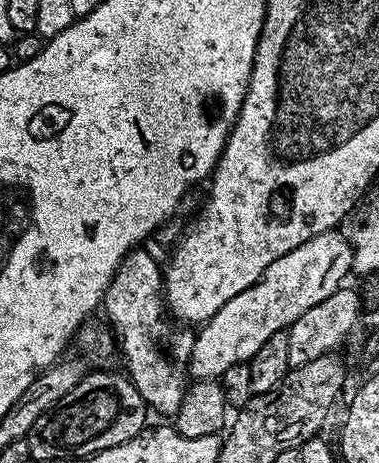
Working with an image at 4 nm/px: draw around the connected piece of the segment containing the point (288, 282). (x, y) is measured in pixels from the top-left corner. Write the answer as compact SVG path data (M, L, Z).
M341 231L321 232L308 242L296 246L296 250L288 250L255 284L248 286L232 302L224 302L220 310L211 320L197 329L192 346L192 358L188 369L194 380L218 380L228 370L228 366L245 364L272 338L272 334L285 332L300 314L312 310L328 294L343 287L346 275L351 275L354 267L354 248Z

